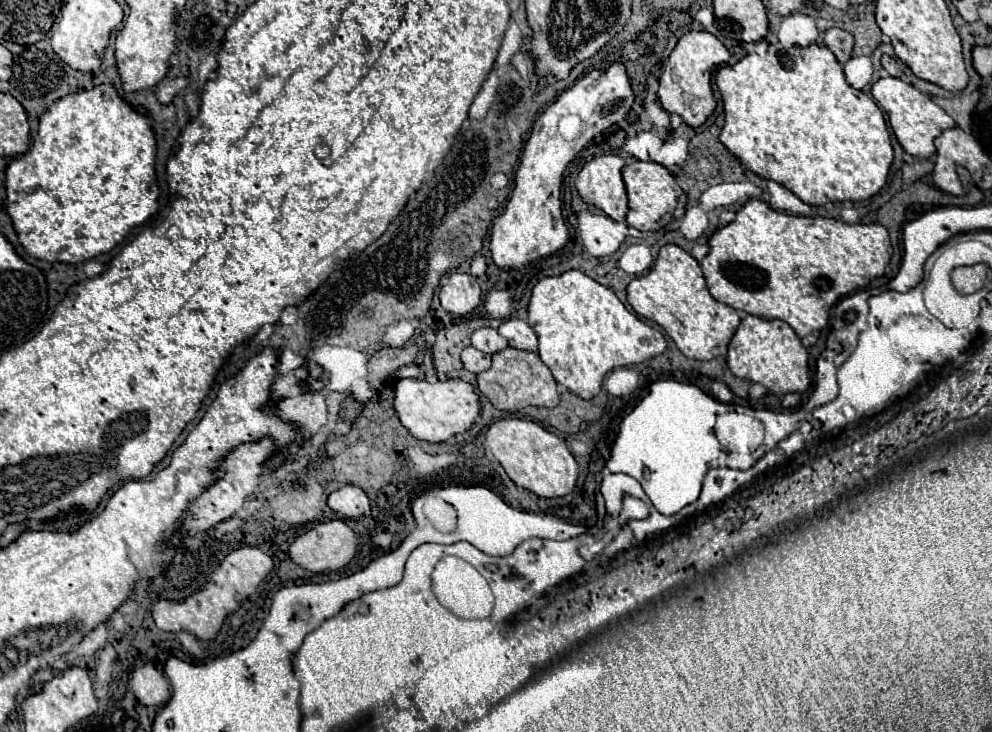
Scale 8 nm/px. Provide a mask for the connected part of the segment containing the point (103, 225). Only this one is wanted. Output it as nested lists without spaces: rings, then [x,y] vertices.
[[[102,83],[96,85],[94,89],[86,91],[76,91],[70,93],[62,99],[58,99],[42,117],[40,117],[40,125],[38,125],[38,133],[36,139],[32,141],[32,147],[22,153],[20,157],[16,157],[8,169],[6,169],[6,209],[8,215],[18,231],[18,239],[22,243],[22,247],[44,261],[64,261],[64,263],[80,263],[80,261],[88,261],[94,259],[102,253],[108,253],[110,249],[114,249],[124,237],[126,233],[144,223],[150,215],[154,215],[158,211],[158,197],[160,197],[160,185],[156,179],[156,135],[154,135],[154,119],[150,117],[150,113],[146,109],[136,109],[132,107],[114,87],[114,83]]]

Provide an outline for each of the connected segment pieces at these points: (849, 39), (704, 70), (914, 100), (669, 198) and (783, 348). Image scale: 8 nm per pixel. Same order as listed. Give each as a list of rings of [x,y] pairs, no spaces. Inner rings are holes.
[[[828,29],[824,35],[824,45],[836,55],[840,63],[846,63],[854,51],[854,37],[844,29]]]
[[[690,31],[682,35],[668,57],[666,69],[660,75],[658,97],[668,113],[676,113],[690,127],[700,127],[716,109],[716,99],[712,91],[712,71],[722,67],[730,59],[728,49],[718,37],[706,31]]]
[[[896,77],[878,79],[872,85],[872,97],[888,113],[888,121],[892,125],[892,131],[898,137],[904,151],[914,155],[914,157],[926,157],[928,159],[930,155],[934,155],[936,153],[934,139],[944,129],[956,127],[954,119],[942,107],[938,107],[928,95],[920,93],[916,87],[912,87],[910,83],[904,83],[902,79],[896,79]]]
[[[628,161],[622,169],[626,191],[628,191],[628,215],[626,223],[638,231],[656,231],[672,221],[674,209],[686,205],[686,195],[678,187],[676,179],[668,173],[666,167],[660,163],[646,163],[646,161]]]
[[[744,315],[728,347],[728,367],[736,377],[760,383],[774,393],[804,393],[810,387],[808,349],[794,329],[780,319]]]

